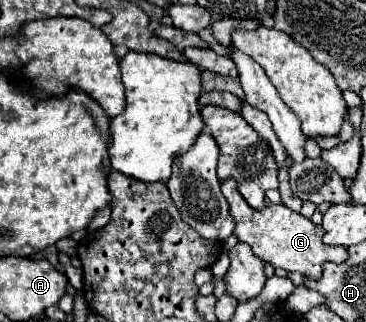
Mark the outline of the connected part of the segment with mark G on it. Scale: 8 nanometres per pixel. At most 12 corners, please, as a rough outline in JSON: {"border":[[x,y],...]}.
{"border":[[220,181],[234,235],[264,263],[320,277],[346,261],[324,229],[284,205],[252,209]]}

